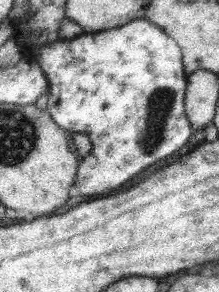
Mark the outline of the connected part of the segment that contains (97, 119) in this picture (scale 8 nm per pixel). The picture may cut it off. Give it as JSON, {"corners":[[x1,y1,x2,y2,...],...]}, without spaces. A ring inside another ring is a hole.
{"corners":[[135,19,126,25,98,33,82,34,41,47,36,56,50,82,47,111,70,134,86,134,93,143,91,154,80,161,74,186,80,194,115,190,145,166,173,154,191,136,183,113,187,78,177,43,152,22]]}

